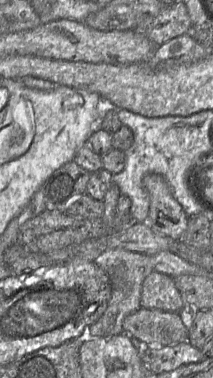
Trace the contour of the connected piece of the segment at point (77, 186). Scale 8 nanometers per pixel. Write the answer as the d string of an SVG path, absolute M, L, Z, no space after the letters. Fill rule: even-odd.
M73 160L56 170L39 189L44 194L46 209L66 211L86 193L90 175Z

